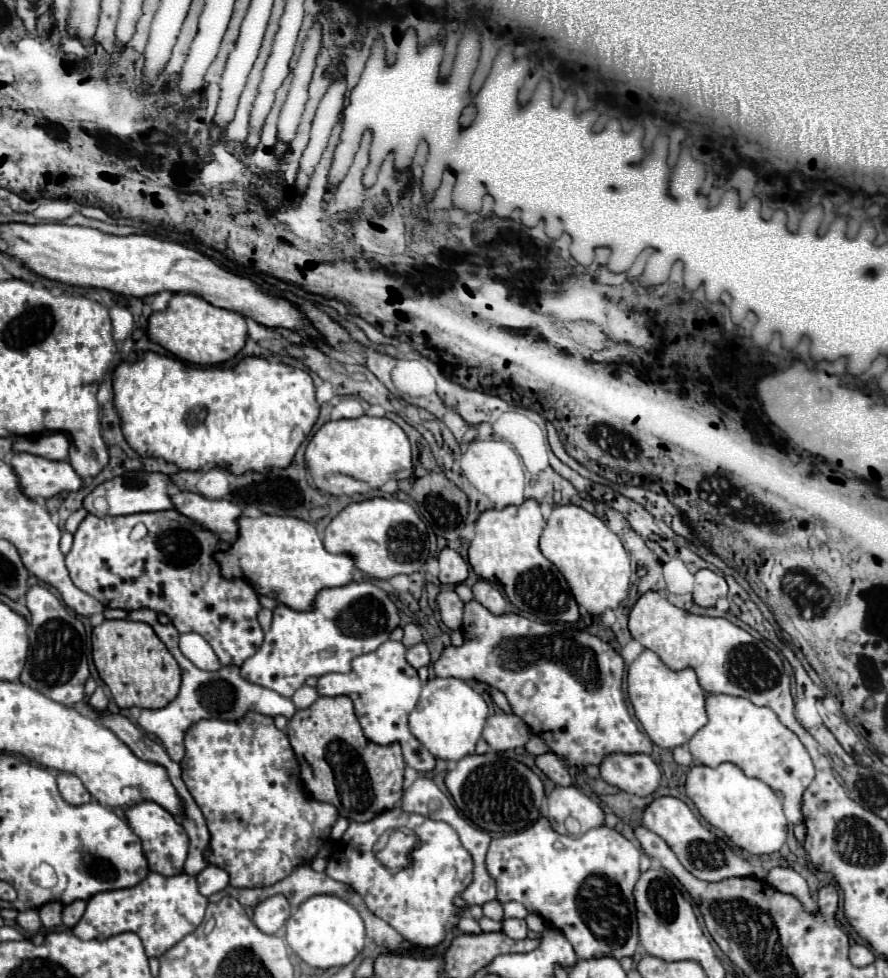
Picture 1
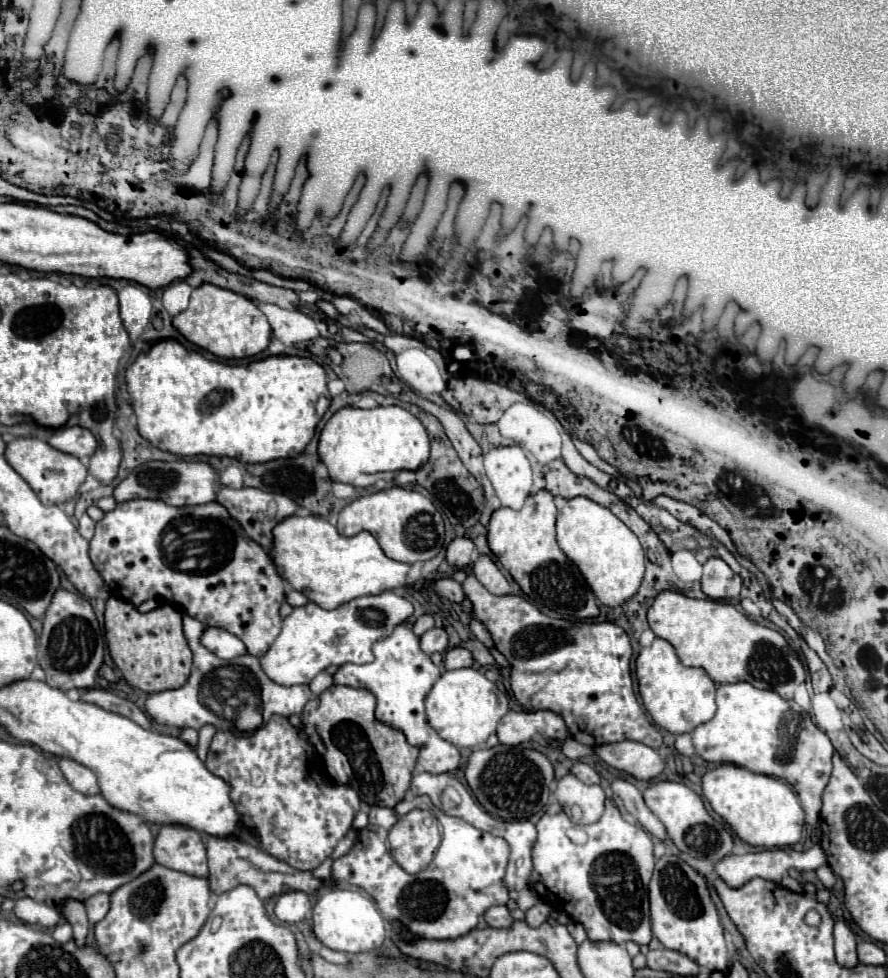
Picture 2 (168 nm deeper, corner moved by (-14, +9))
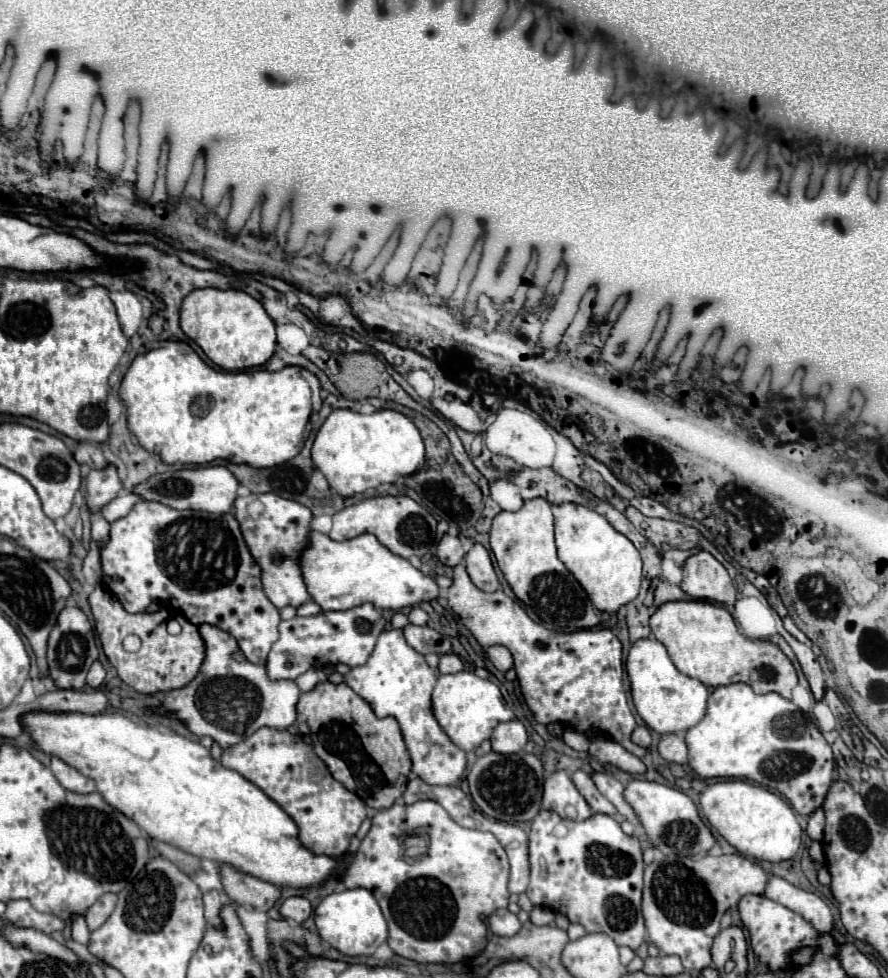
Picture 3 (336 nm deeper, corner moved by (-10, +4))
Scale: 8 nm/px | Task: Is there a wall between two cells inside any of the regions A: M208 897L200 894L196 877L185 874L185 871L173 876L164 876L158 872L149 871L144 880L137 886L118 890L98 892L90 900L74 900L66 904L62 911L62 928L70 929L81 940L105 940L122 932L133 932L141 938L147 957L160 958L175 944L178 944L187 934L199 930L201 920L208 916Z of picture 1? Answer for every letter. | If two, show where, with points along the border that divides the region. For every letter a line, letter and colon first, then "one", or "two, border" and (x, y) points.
A: two, border (86, 901), (82, 915), (70, 929)

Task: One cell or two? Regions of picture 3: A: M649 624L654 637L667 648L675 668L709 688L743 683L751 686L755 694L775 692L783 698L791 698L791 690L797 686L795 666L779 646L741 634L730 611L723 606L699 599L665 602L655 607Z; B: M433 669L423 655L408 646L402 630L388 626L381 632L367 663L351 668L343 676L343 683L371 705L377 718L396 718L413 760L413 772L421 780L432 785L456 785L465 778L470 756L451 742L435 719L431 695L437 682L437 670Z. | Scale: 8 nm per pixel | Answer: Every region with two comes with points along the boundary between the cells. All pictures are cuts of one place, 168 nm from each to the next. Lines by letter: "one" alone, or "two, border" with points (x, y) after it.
A: one
B: one

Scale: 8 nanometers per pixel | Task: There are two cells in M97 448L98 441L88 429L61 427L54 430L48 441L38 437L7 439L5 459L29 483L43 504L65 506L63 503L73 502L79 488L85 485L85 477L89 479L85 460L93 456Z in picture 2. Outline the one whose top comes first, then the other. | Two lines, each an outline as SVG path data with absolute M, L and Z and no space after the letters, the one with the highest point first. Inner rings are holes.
M61 427L47 441L58 451L68 453L85 461L94 455L98 441L91 431L83 427Z
M17 437L7 439L5 447L7 463L29 483L39 500L45 505L65 506L63 503L73 502L80 487L83 487L85 477L89 479L85 461L78 457L68 455L51 447L46 440L38 437Z

